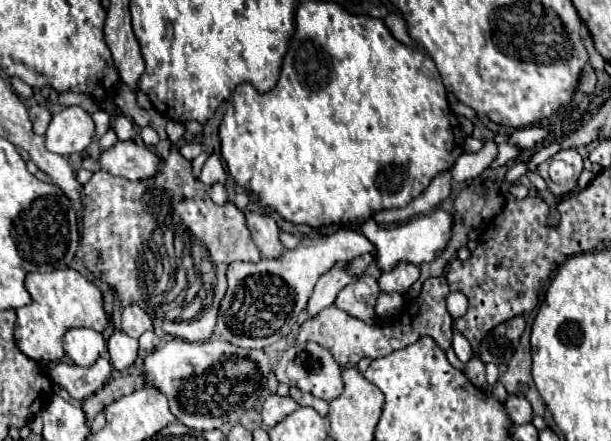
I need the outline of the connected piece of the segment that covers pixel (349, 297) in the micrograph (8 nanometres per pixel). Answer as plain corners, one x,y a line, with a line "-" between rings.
366,275
352,281
338,293
336,307
350,313
352,317
358,317
360,321
372,321
376,317
374,305
376,305
378,293
380,289
376,279
372,275

